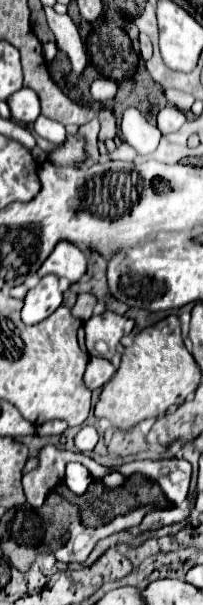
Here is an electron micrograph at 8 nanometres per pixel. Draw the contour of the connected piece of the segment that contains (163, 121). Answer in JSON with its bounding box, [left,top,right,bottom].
[157,107,183,135]

